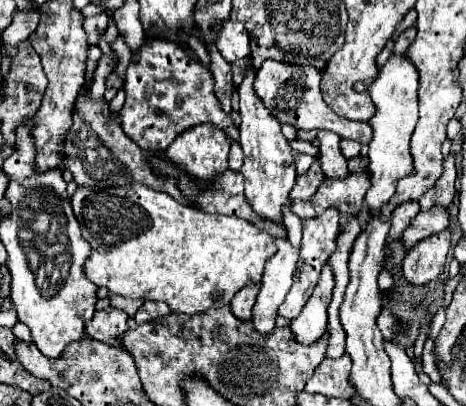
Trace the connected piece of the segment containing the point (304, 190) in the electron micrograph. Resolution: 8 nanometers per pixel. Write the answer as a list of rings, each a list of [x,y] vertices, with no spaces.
[[[315,162],[305,174],[297,176],[297,182],[291,190],[291,200],[309,200],[315,194],[317,186],[323,182],[323,178],[325,178],[325,174],[323,174],[319,162]]]

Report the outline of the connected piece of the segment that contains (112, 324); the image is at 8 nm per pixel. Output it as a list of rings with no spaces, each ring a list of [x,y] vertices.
[[[109,306],[105,310],[97,310],[91,318],[91,322],[87,322],[85,326],[85,332],[87,336],[91,336],[93,340],[99,340],[99,342],[109,342],[109,344],[115,344],[115,346],[121,346],[119,344],[119,338],[121,334],[127,330],[127,314],[123,314],[123,310],[115,308],[115,306]]]

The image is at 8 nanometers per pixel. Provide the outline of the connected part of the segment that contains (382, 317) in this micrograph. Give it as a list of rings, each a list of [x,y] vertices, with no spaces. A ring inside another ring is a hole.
[[[383,310],[379,314],[379,318],[377,318],[377,326],[379,326],[379,330],[383,332],[383,336],[387,340],[395,340],[393,338],[393,324],[395,324],[395,316],[389,310]]]

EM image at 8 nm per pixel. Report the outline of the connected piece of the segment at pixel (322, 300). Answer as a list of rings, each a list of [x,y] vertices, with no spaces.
[[[327,264],[327,266],[323,266],[319,284],[317,284],[313,296],[309,298],[309,302],[305,304],[301,314],[291,322],[291,330],[293,330],[295,338],[299,338],[299,342],[303,342],[303,344],[317,342],[321,338],[321,334],[327,330],[327,306],[333,296],[333,286],[335,286],[333,268],[331,268],[331,264]]]

